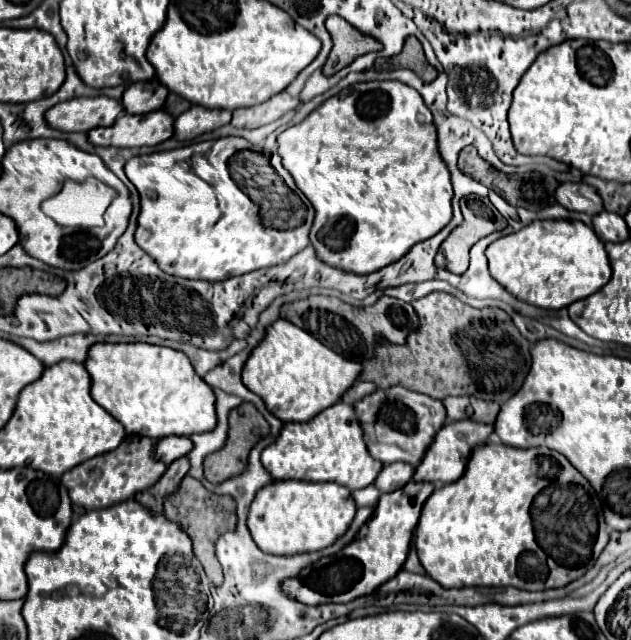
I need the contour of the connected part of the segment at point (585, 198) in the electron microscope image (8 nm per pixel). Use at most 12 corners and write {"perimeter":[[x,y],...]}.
{"perimeter":[[562,183],[556,199],[568,211],[590,217],[604,209],[586,183]]}

